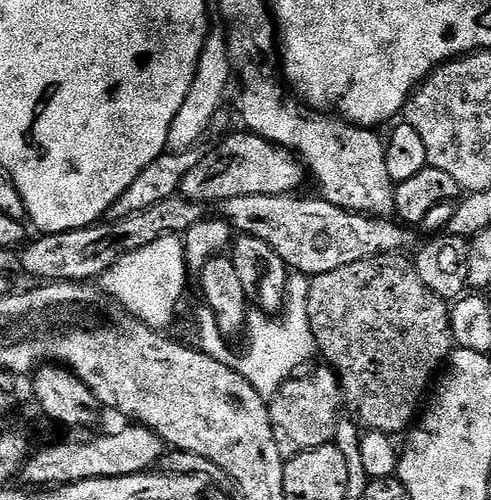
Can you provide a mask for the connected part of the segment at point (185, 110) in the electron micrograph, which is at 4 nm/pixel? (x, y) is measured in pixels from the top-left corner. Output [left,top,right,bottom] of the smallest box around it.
[168,19,234,151]

